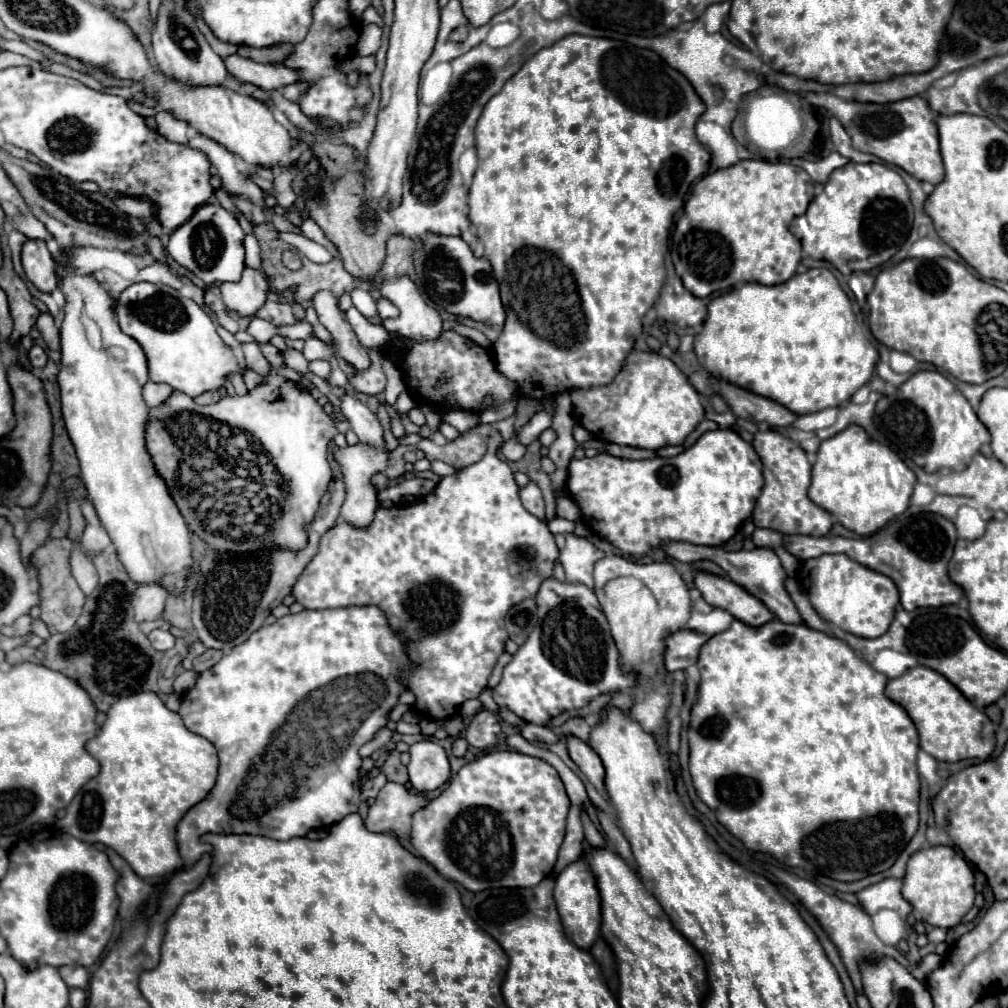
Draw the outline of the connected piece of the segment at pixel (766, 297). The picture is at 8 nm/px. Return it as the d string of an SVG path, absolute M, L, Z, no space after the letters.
M826 268L794 274L776 286L748 282L714 298L694 344L708 374L776 400L794 414L844 404L870 380L878 362L878 350L862 334L850 298Z

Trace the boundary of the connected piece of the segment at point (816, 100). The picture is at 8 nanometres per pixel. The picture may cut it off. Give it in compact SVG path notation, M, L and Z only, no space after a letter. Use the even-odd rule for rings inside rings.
M810 92L804 98L814 106L824 106L826 110L830 110L840 120L840 124L844 124L844 130L852 138L852 146L856 150L874 154L880 160L900 166L918 180L930 182L934 186L940 184L940 180L944 180L936 114L930 110L924 98L912 96L890 104L858 102L858 100L838 98L834 94L816 94L816 92Z

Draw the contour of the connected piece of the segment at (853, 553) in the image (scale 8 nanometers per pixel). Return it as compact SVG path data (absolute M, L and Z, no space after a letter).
M920 512L906 520L892 520L882 530L868 538L842 538L842 536L786 536L786 548L800 560L816 558L822 554L846 554L858 564L880 572L894 580L900 590L900 604L906 612L916 608L938 608L958 604L962 598L960 586L948 578L948 560L956 544L956 526L944 516Z

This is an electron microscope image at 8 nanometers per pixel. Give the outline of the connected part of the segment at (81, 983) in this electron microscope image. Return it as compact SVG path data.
M62 966L58 968L62 980L68 988L86 988L88 986L88 972L82 966Z

